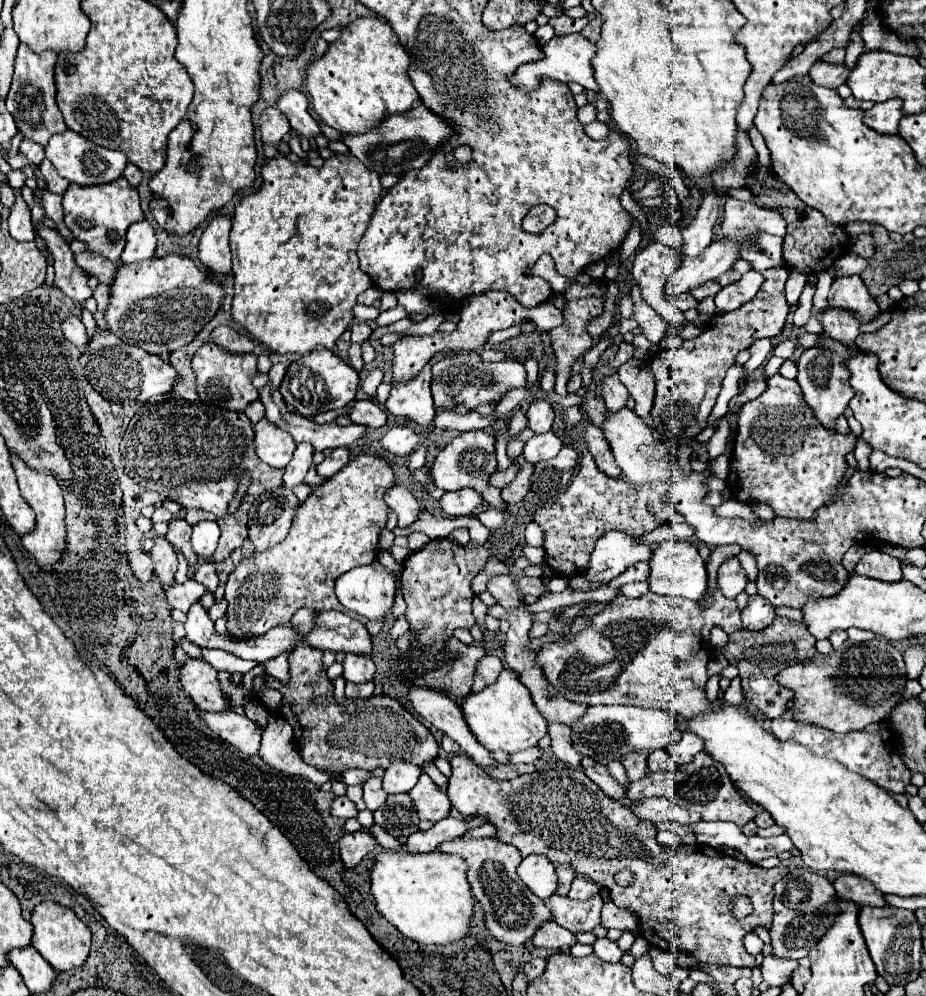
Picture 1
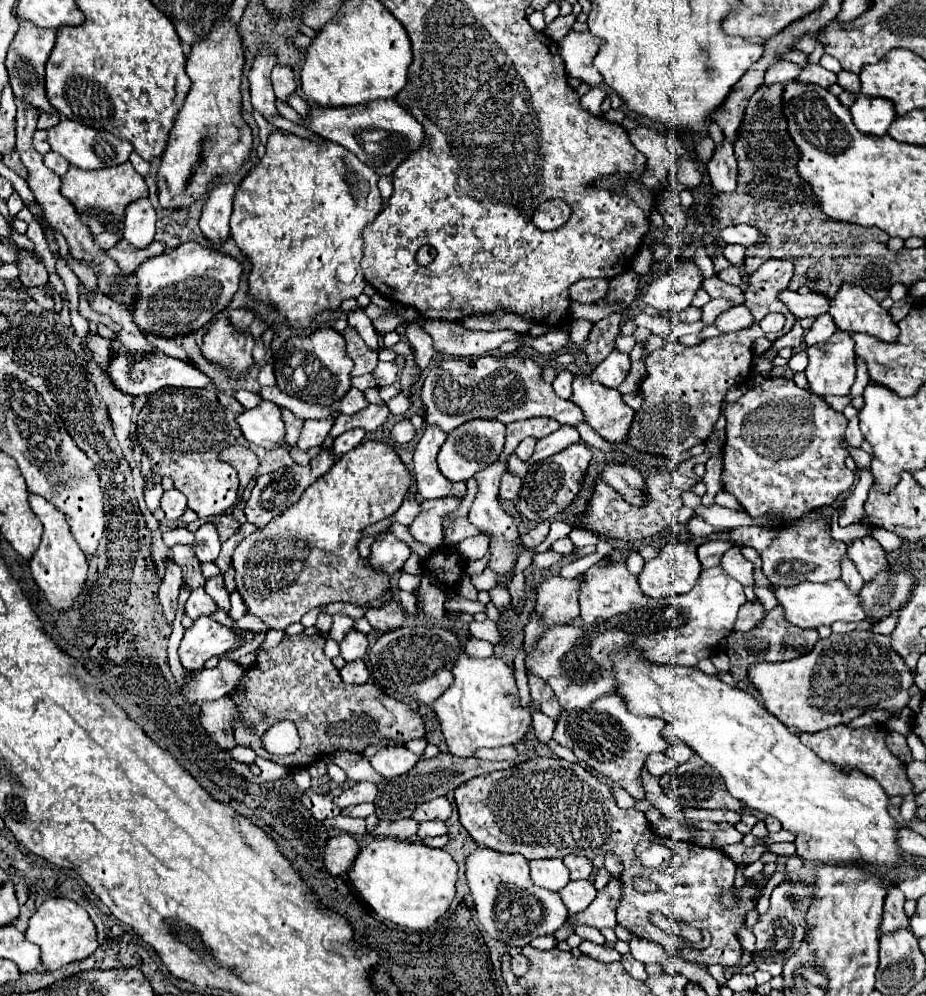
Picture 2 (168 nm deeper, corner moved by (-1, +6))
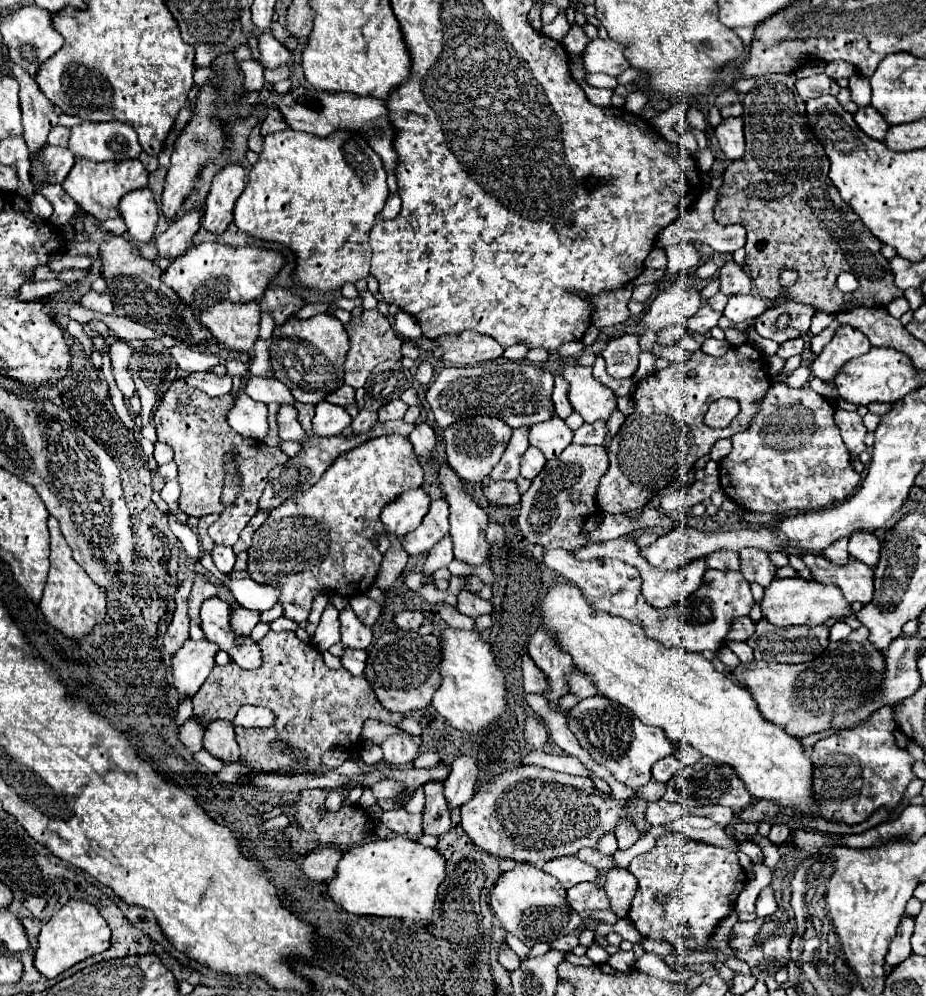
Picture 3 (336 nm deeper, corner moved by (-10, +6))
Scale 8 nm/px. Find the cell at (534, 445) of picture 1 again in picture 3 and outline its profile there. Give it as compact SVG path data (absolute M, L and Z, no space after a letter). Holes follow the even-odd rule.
M529 447L521 459L521 475L531 481L535 475L539 475L543 465L545 465L543 453L539 453L535 447Z

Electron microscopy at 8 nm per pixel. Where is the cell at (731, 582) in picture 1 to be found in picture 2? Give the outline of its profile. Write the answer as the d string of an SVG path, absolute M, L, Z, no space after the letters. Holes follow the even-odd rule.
M732 545L724 557L722 557L722 563L720 567L730 575L734 577L736 581L740 581L744 587L752 587L754 585L754 579L752 579L752 563L740 553L740 547L738 545Z

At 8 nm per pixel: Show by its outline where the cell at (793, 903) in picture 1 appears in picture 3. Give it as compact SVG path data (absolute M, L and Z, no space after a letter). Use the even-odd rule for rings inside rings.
M777 909L773 915L765 919L759 917L751 923L735 923L731 929L729 947L737 953L739 959L743 959L751 967L751 973L757 979L765 979L767 975L775 975L781 965L787 965L793 929L795 929L795 921L785 911Z

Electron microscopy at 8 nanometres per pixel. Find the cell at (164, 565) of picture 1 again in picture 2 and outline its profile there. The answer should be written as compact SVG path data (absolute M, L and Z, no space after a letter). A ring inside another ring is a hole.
M166 559L164 565L166 565L166 573L164 573L162 583L160 583L158 599L160 599L162 607L164 607L164 617L168 619L168 623L172 623L172 619L176 615L178 589L184 583L184 579L182 579L182 569L178 569L178 565L172 559Z

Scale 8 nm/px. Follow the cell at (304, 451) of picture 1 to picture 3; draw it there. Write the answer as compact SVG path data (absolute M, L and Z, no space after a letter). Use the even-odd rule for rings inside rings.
M319 403L315 417L313 417L313 429L315 435L329 437L335 433L341 433L351 423L351 415L345 407L333 405L333 403Z

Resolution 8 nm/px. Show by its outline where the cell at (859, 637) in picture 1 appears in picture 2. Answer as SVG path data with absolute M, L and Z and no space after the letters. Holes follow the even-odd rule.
M898 611L893 612L890 616L871 626L870 630L878 634L891 635L898 622L899 614Z

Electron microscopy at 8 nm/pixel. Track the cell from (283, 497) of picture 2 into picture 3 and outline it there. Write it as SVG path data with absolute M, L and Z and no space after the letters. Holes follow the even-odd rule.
M295 401L293 407L299 411L299 417L297 417L297 419L299 419L299 423L301 423L301 427L303 427L307 439L301 441L301 451L299 451L295 457L291 457L287 463L277 465L275 469L271 469L271 473L269 473L269 477L267 477L267 487L265 487L263 497L261 497L261 501L259 501L259 507L261 507L261 509L275 509L275 507L279 507L283 501L287 501L293 493L307 491L311 485L315 485L315 483L319 481L319 477L327 471L327 467L329 467L339 455L343 455L345 451L349 451L349 449L361 445L363 441L373 439L373 437L377 437L377 435L387 435L387 433L399 433L399 435L403 435L403 437L409 437L411 431L415 429L413 423L405 423L403 419L399 419L399 421L377 423L371 431L367 431L367 435L361 433L361 435L351 435L351 437L343 437L343 435L319 437L319 435L315 435L313 429L311 429L311 419L313 419L313 415L315 415L315 405L313 405L313 403L299 403L299 401Z

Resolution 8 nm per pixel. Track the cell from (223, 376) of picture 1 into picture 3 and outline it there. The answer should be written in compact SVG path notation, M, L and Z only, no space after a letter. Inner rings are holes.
M219 301L211 309L201 311L201 321L211 329L215 339L225 349L251 351L259 333L259 303Z

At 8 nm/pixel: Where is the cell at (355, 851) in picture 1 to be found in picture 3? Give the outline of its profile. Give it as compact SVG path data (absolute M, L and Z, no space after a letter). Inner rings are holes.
M335 847L315 849L309 855L305 855L301 869L303 869L305 877L311 881L327 881L329 877L335 875L335 865L341 855L343 855L343 851L335 849Z

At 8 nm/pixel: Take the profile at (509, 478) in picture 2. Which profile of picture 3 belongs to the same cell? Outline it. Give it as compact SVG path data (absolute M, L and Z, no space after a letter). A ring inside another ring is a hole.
M487 481L483 485L483 495L491 505L517 505L519 491L513 481Z

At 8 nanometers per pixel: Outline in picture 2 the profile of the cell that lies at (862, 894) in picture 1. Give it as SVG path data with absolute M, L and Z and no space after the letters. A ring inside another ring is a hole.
M892 885L888 889L888 897L884 899L884 915L882 915L882 923L880 923L880 931L882 933L890 933L898 927L906 927L908 925L908 917L904 913L904 895L902 891Z

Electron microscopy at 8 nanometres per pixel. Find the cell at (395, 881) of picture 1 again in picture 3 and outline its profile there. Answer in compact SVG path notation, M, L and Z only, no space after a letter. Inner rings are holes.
M395 835L365 845L353 845L345 851L327 889L331 899L353 915L425 921L433 915L437 889L443 879L445 859L435 849L423 847L409 837Z

